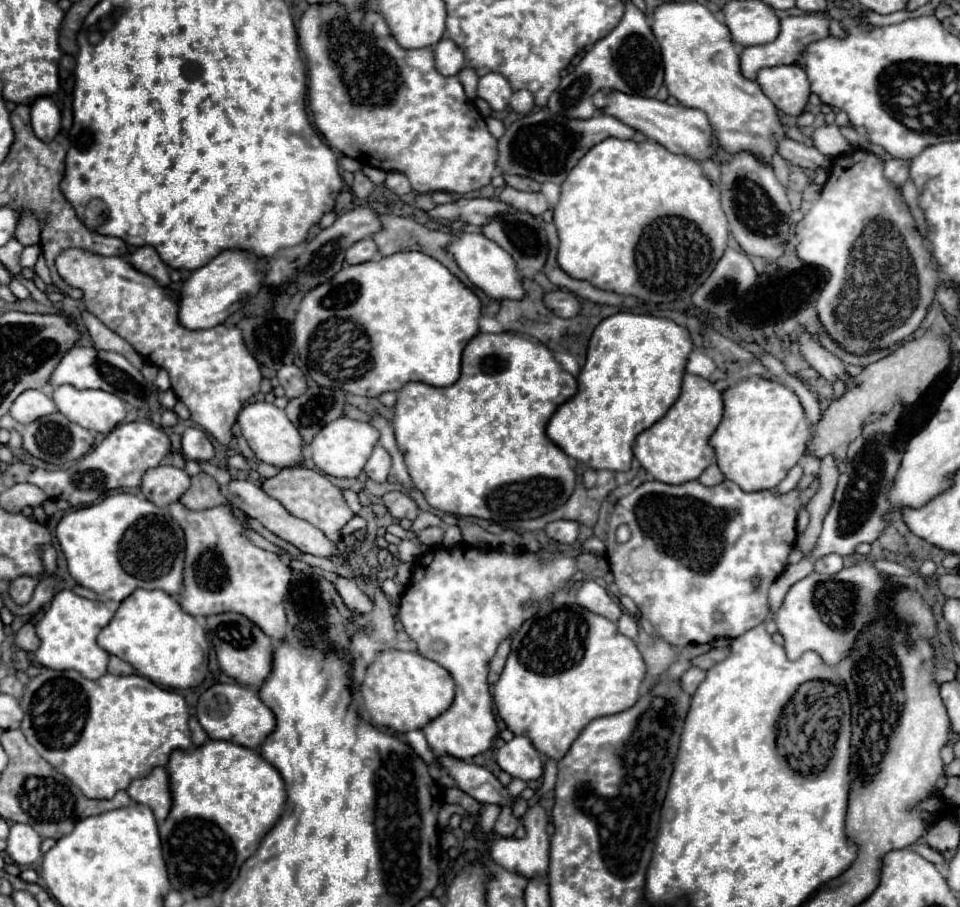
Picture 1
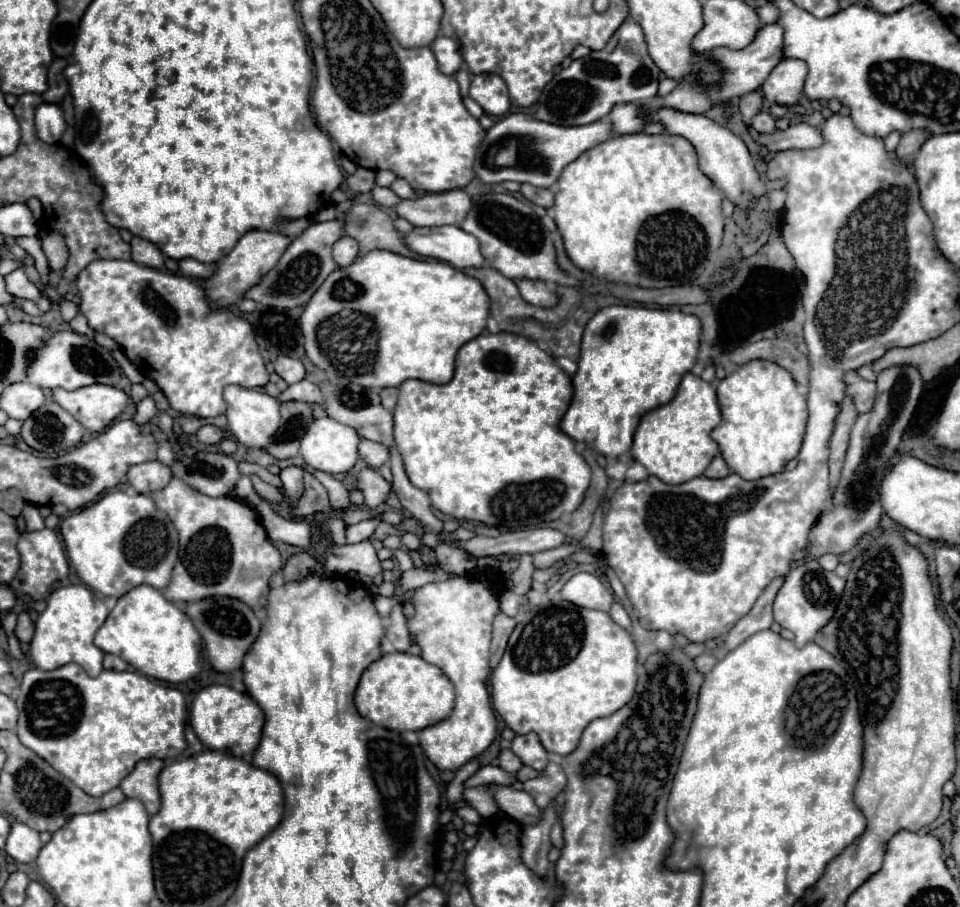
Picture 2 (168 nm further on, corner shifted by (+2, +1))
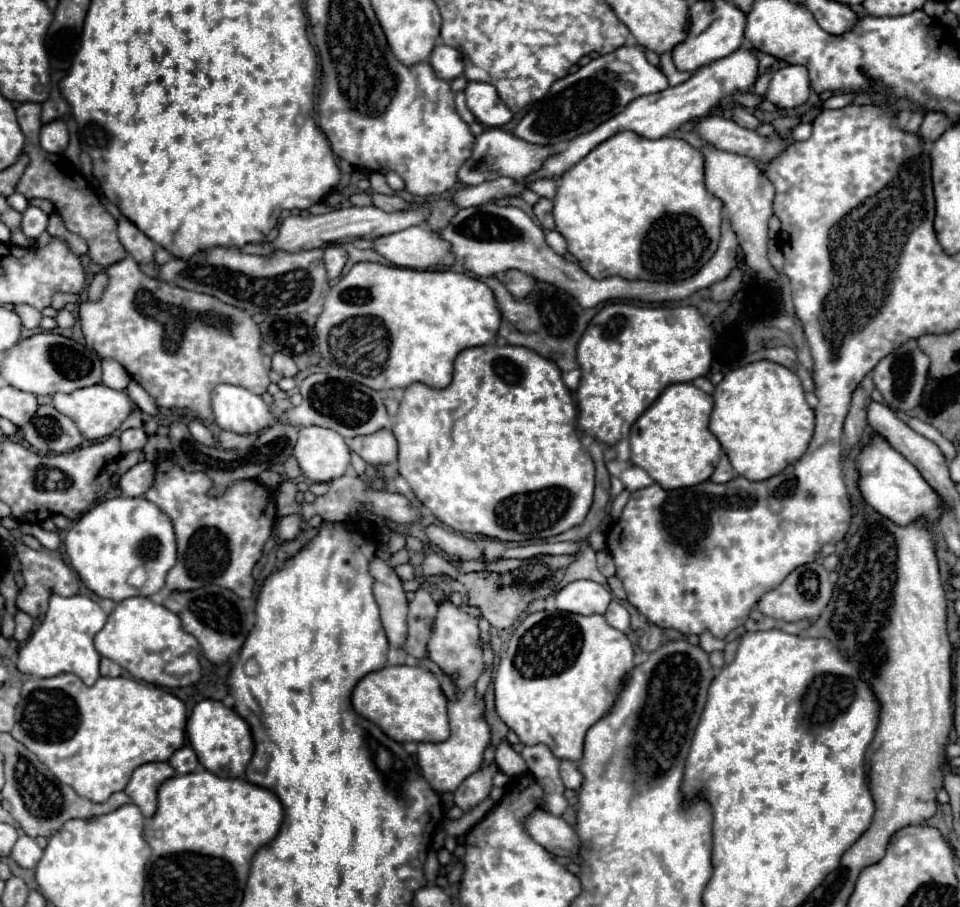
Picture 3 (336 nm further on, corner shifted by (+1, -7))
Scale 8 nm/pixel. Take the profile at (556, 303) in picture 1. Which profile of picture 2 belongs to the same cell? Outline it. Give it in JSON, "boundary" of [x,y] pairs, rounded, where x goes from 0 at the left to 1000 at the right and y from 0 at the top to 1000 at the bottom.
{"boundary":[[[543,308],[539,312],[539,316],[541,316],[543,327],[553,336],[574,338],[580,332],[580,325],[574,319],[570,319],[570,314],[566,310],[561,310],[561,308]]]}

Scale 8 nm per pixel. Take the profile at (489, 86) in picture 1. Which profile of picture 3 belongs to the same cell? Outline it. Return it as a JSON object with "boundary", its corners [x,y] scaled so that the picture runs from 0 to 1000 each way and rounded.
{"boundary":[[[488,92],[483,98],[485,116],[496,127],[496,131],[506,140],[523,140],[533,131],[531,120],[521,111],[517,98],[508,92]]]}

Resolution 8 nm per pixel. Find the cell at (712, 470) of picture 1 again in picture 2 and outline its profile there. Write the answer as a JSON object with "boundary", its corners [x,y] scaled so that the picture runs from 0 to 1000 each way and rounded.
{"boundary":[[[747,502],[743,508],[741,508],[741,513],[736,515],[736,519],[732,521],[734,526],[741,526],[741,528],[749,528],[749,526],[757,526],[761,519],[759,519],[759,515],[757,515],[757,510],[753,508],[753,504],[751,502]]]}

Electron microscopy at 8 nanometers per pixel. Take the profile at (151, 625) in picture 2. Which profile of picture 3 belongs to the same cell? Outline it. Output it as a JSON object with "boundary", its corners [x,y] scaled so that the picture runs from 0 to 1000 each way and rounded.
{"boundary":[[[133,658],[125,663],[113,680],[108,693],[98,702],[98,713],[106,724],[121,729],[140,749],[165,757],[196,757],[208,749],[208,711],[190,693],[188,680],[154,658]]]}

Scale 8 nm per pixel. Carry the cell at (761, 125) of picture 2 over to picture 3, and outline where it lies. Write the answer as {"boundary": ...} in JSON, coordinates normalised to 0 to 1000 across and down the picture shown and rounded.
{"boundary":[[[767,118],[767,120],[765,120],[765,133],[767,133],[771,140],[783,142],[783,144],[788,144],[788,142],[792,140],[792,131],[785,129],[783,125],[779,125],[779,122],[773,120],[773,118]]]}

